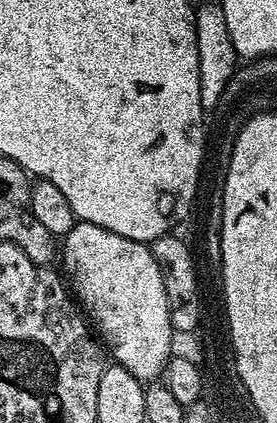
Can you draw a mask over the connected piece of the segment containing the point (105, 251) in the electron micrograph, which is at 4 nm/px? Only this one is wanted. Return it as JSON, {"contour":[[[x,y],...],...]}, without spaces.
{"contour":[[[75,222],[70,233],[61,241],[60,256],[66,259],[65,275],[68,277],[69,287],[81,311],[96,329],[101,343],[108,349],[109,355],[110,352],[114,355],[113,363],[128,370],[140,381],[157,381],[154,379],[157,376],[159,379],[165,373],[166,365],[171,359],[170,336],[173,337],[175,331],[170,324],[164,278],[160,274],[160,266],[156,266],[156,258],[150,253],[149,247],[143,241],[124,238],[107,228]]]}

